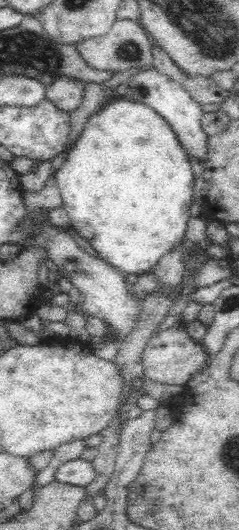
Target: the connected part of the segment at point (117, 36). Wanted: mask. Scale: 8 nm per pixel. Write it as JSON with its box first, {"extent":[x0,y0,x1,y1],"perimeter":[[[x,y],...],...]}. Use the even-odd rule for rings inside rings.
{"extent":[75,19,153,73],"perimeter":[[[121,19],[115,21],[111,33],[107,33],[105,37],[93,37],[93,39],[85,39],[81,43],[75,45],[81,61],[91,69],[91,71],[111,71],[111,73],[119,73],[119,71],[129,71],[129,69],[149,69],[153,67],[153,55],[151,55],[151,43],[145,37],[143,27],[139,25],[139,21],[129,21],[129,19]]]}

